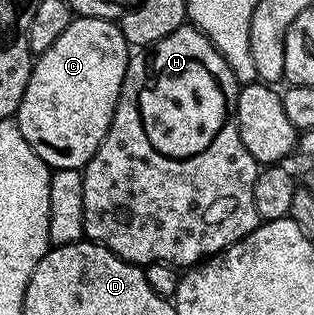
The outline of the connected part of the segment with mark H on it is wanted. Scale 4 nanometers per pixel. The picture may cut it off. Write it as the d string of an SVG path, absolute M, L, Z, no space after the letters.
M190 24L178 26L169 36L157 40L151 46L136 49L128 57L125 80L121 84L119 99L113 112L113 120L107 129L105 140L97 148L97 152L83 167L83 233L98 246L109 248L121 260L132 262L134 266L148 266L154 262L168 262L176 268L190 268L213 254L239 242L259 225L257 208L253 208L253 184L257 180L261 166L253 156L249 156L249 148L241 140L241 132L237 124L237 100L239 99L239 81L233 76L233 68L217 52L217 48L202 32Z

